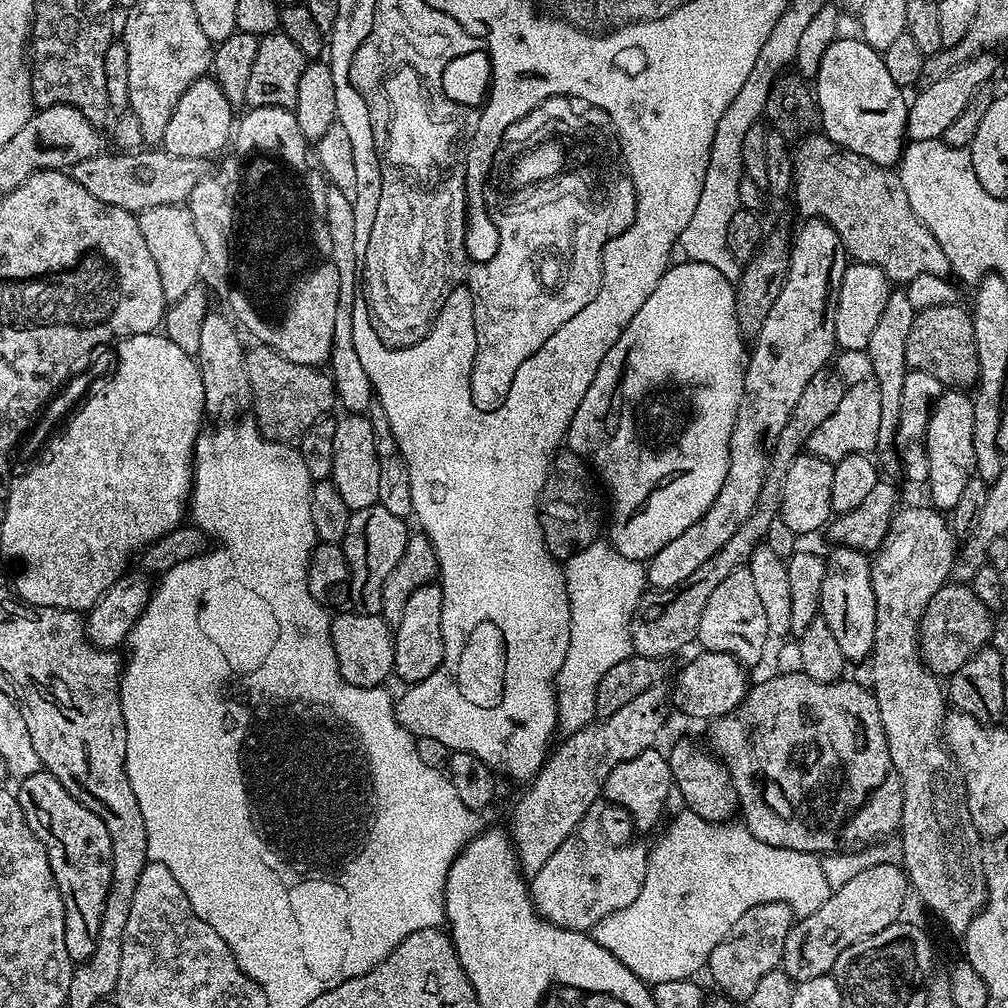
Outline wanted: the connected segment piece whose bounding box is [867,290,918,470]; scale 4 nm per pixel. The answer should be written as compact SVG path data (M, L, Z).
M893 291L878 318L874 334L870 334L867 354L872 367L872 379L878 386L878 395L882 397L882 422L878 422L878 438L874 449L881 469L896 470L900 467L900 459L896 456L898 410L902 408L902 385L906 383L906 374L910 371L906 362L906 334L910 334L910 326L914 326L917 311L914 306L910 306L907 291Z

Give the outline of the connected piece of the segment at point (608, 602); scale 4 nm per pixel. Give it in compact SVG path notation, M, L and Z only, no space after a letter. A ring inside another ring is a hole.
M597 542L578 550L563 561L564 577L570 598L570 646L556 675L558 728L571 734L597 719L596 695L602 674L632 651L632 617L641 607L640 595L646 589L646 568L639 560L631 560L608 542Z

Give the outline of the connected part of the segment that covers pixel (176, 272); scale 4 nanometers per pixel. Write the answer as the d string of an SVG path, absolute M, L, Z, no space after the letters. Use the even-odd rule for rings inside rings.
M163 204L154 206L139 213L142 239L146 241L146 250L150 250L150 258L154 258L154 266L158 266L158 278L162 281L165 301L175 302L186 294L186 290L197 287L200 271L206 268L202 238L198 238L198 230L194 230L194 218L184 204Z

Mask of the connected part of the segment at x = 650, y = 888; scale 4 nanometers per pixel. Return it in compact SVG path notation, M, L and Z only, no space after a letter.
M680 810L680 813L673 818L672 826L661 834L660 841L654 846L651 845L648 854L646 882L642 886L642 890L638 890L638 898L634 898L634 902L630 902L630 906L626 906L614 914L602 918L602 922L598 922L596 927L591 929L590 934L596 939L598 946L610 950L610 954L614 954L614 958L618 958L618 962L622 962L622 966L629 968L638 979L644 981L649 986L655 986L662 982L691 980L697 975L695 972L699 968L703 969L707 965L714 946L718 946L723 940L727 940L729 936L733 935L732 927L734 922L738 922L738 918L742 918L742 914L746 914L746 910L754 910L754 906L765 904L766 902L778 902L779 904L788 905L797 917L814 914L814 910L818 910L818 906L822 906L822 902L826 902L826 898L830 898L830 894L833 892L830 883L826 882L822 864L821 857L815 852L799 852L798 850L775 848L758 838L754 838L754 834L750 834L750 830L745 828L743 823L725 822L712 824L706 818L698 818L698 814Z

